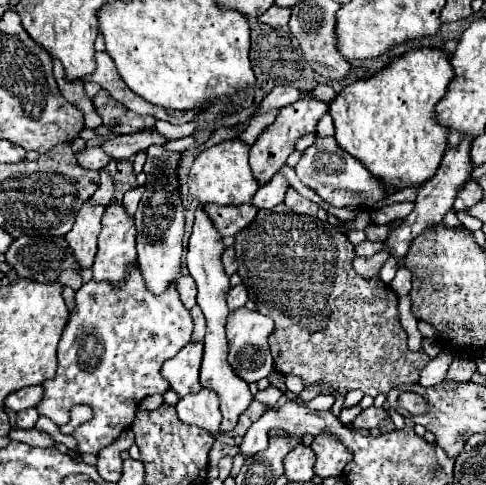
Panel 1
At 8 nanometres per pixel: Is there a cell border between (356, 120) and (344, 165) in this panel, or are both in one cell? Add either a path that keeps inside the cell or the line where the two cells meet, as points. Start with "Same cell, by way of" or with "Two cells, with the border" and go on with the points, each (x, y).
Two cells, with the border (335, 137), (338, 146), (356, 158), (356, 160), (359, 160), (365, 166), (365, 169), (382, 183), (382, 187), (390, 192)

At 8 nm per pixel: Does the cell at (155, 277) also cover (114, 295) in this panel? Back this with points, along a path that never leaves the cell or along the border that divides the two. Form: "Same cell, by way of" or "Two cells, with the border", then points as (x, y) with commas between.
Two cells, with the border (136, 264), (140, 267), (147, 289), (150, 290), (150, 292), (153, 292), (154, 294), (163, 294), (171, 286), (171, 283), (175, 282)

